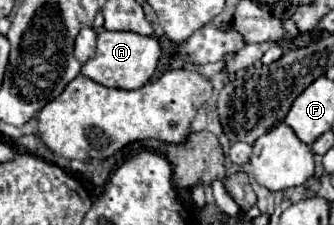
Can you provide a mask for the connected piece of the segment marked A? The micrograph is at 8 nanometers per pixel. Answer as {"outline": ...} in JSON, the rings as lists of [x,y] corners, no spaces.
{"outline":[[[110,32],[98,34],[98,48],[94,58],[82,64],[82,74],[108,88],[136,90],[142,88],[156,70],[160,58],[160,44],[156,36],[140,36],[134,32]]]}

